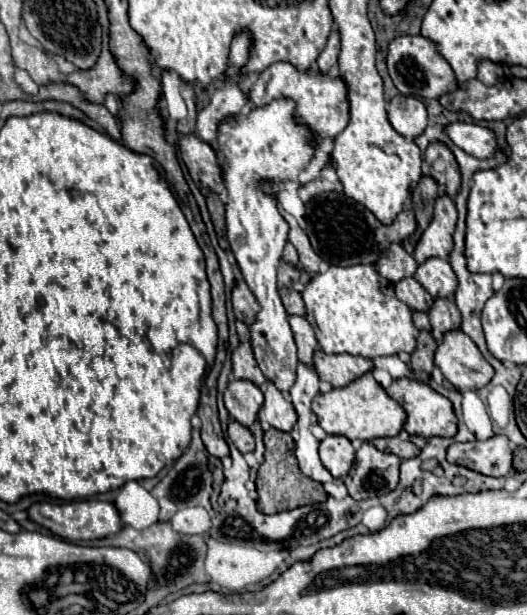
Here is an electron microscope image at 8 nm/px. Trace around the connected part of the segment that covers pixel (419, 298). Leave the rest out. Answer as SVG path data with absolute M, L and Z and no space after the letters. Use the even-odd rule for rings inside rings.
M405 277L405 279L397 281L395 283L395 293L411 309L415 309L415 311L429 311L431 297L413 277Z

